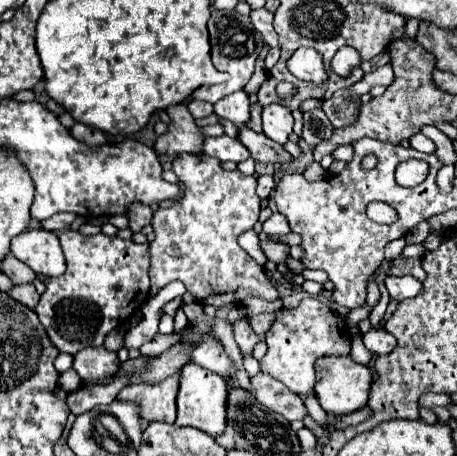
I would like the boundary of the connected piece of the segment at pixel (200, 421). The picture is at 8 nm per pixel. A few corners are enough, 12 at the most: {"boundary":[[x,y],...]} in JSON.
{"boundary":[[188,364],[176,396],[178,426],[226,428],[228,384]]}

